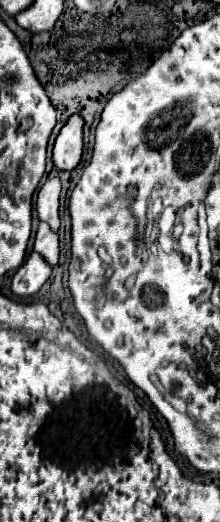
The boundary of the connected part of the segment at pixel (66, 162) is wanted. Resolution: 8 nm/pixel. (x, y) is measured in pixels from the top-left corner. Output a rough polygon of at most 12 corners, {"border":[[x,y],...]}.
{"border":[[74,114],[60,130],[52,162],[70,172],[82,156],[84,120]]}

